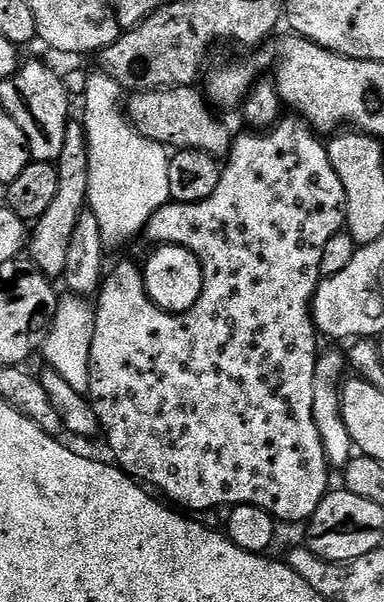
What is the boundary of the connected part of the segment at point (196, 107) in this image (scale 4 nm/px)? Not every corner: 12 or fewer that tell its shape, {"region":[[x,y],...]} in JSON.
{"region":[[199,87],[127,97],[134,131],[155,144],[232,149],[231,132]]}

